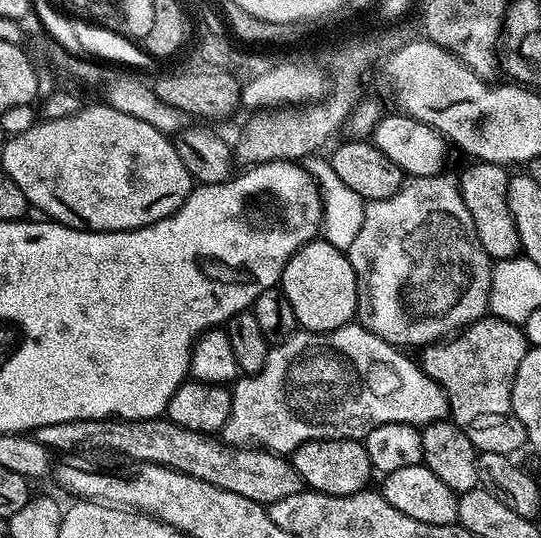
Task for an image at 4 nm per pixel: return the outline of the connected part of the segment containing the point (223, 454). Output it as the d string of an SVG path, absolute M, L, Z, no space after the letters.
M165 418L157 420L73 420L72 422L52 422L52 426L35 428L33 438L40 446L58 452L115 452L118 456L127 456L130 462L140 464L159 464L177 472L188 474L192 478L200 478L200 482L208 482L212 486L220 486L220 490L228 490L232 494L240 494L240 498L248 498L252 502L269 506L280 502L280 498L288 498L288 494L303 491L304 485L300 474L293 463L285 455L267 452L265 448L251 446L235 448L233 444L224 444L217 435L205 432L184 430L184 426L176 426L176 422Z

